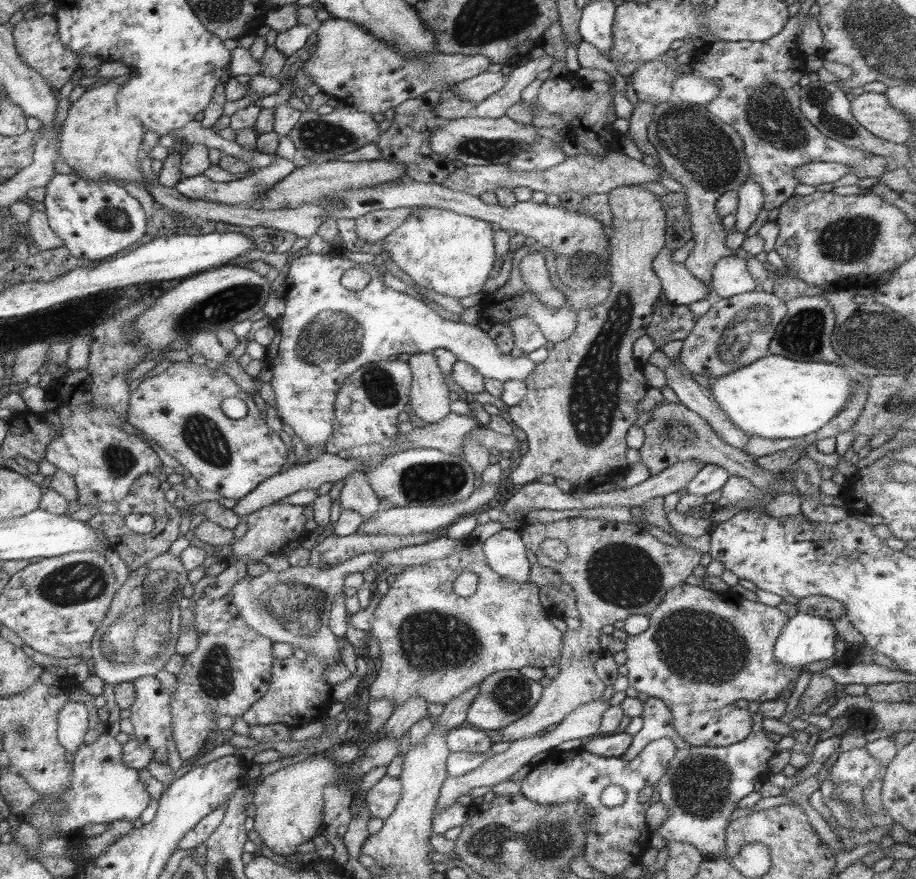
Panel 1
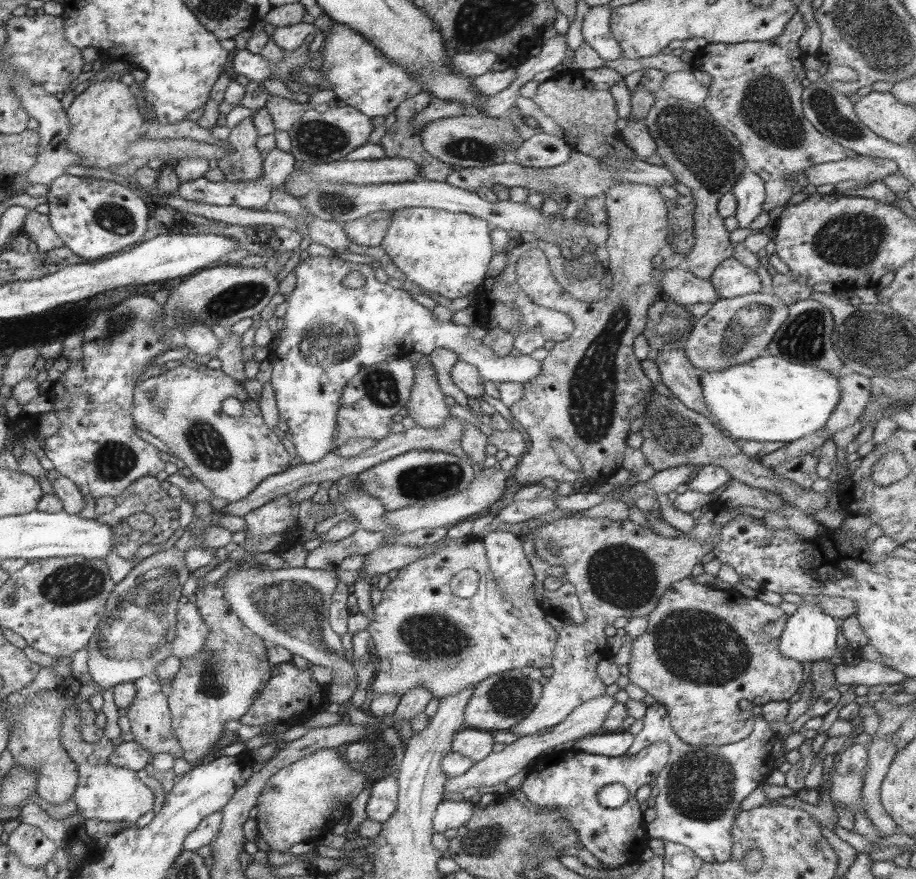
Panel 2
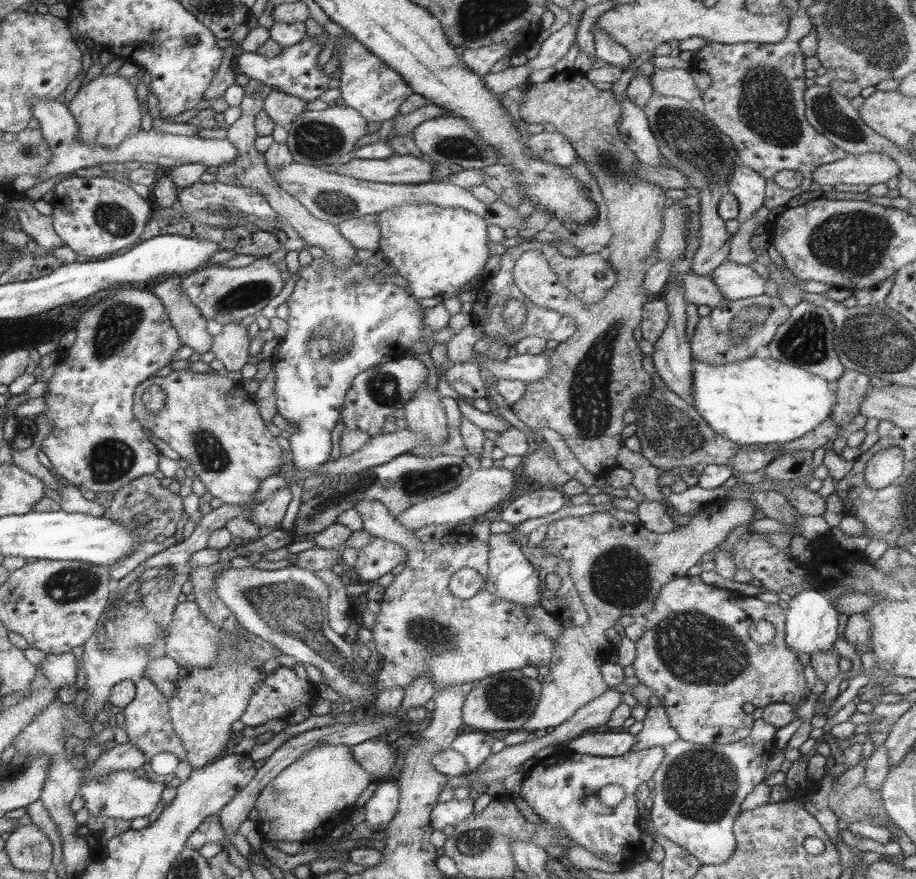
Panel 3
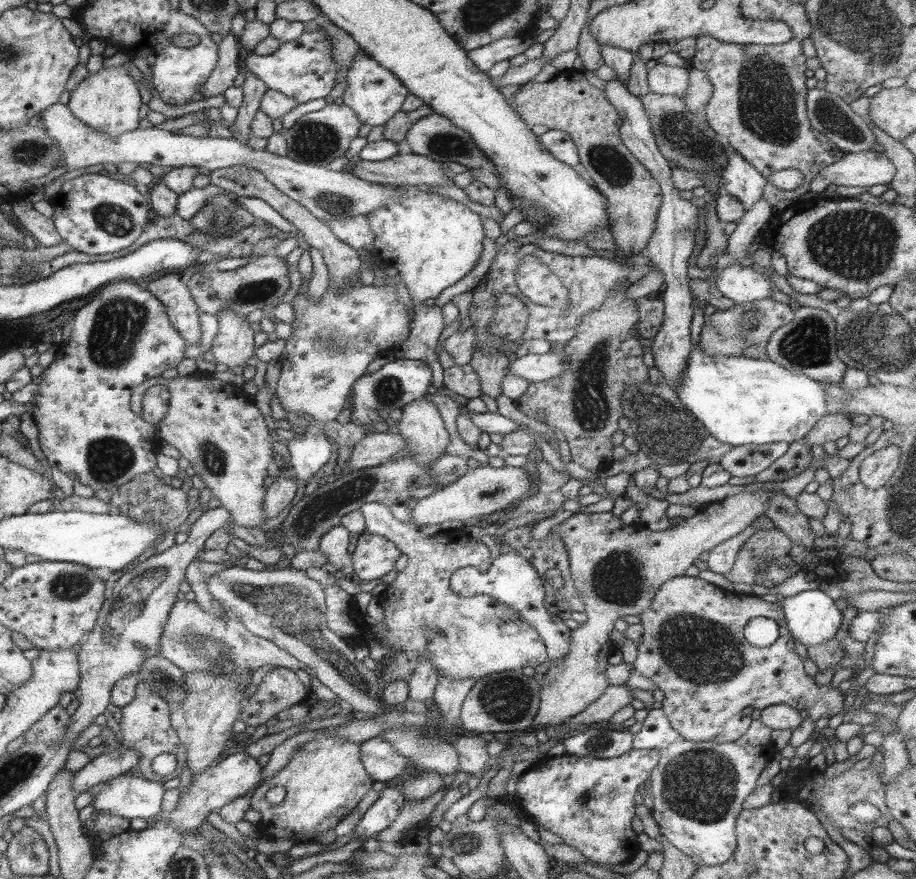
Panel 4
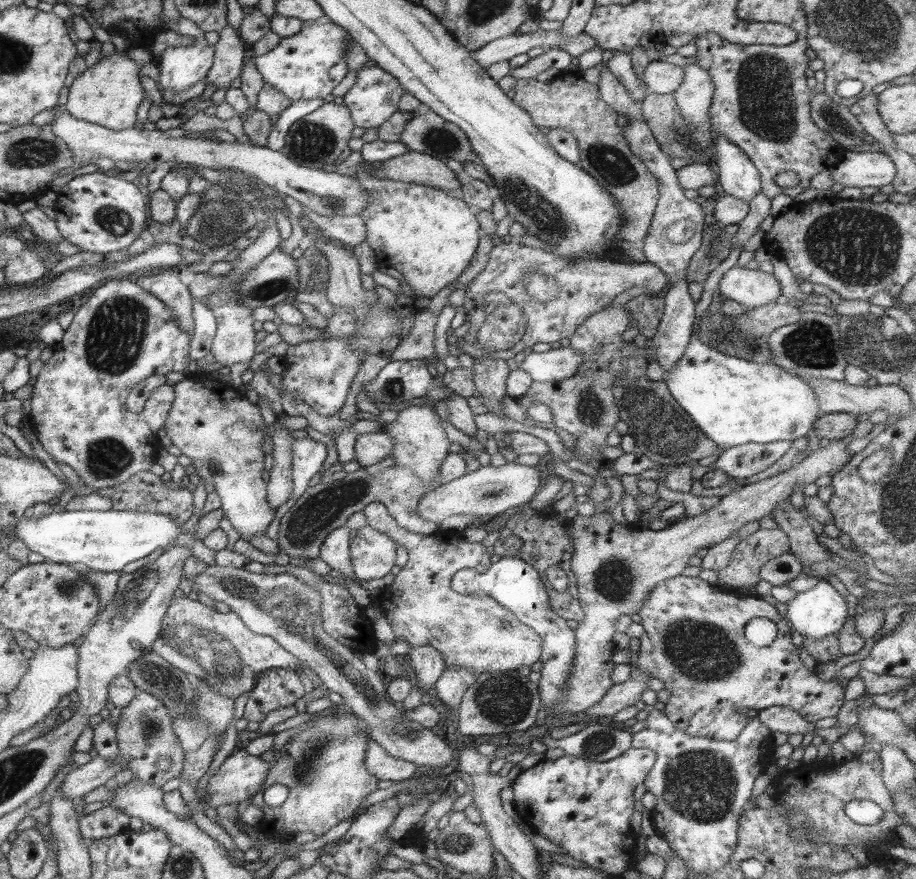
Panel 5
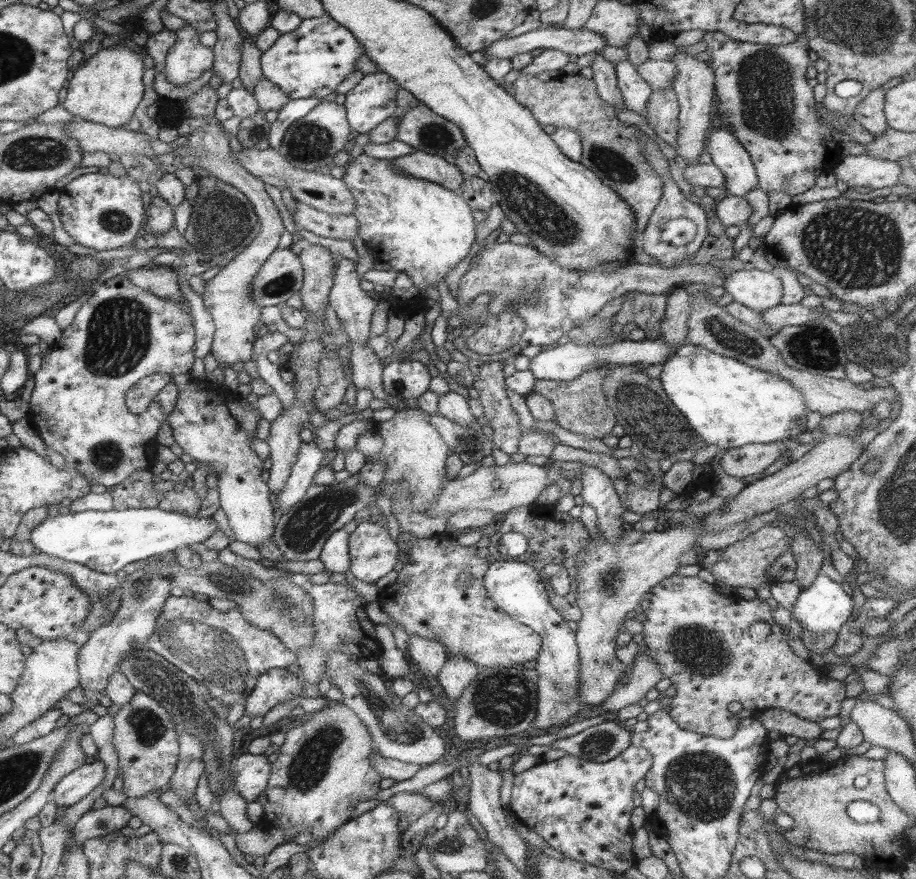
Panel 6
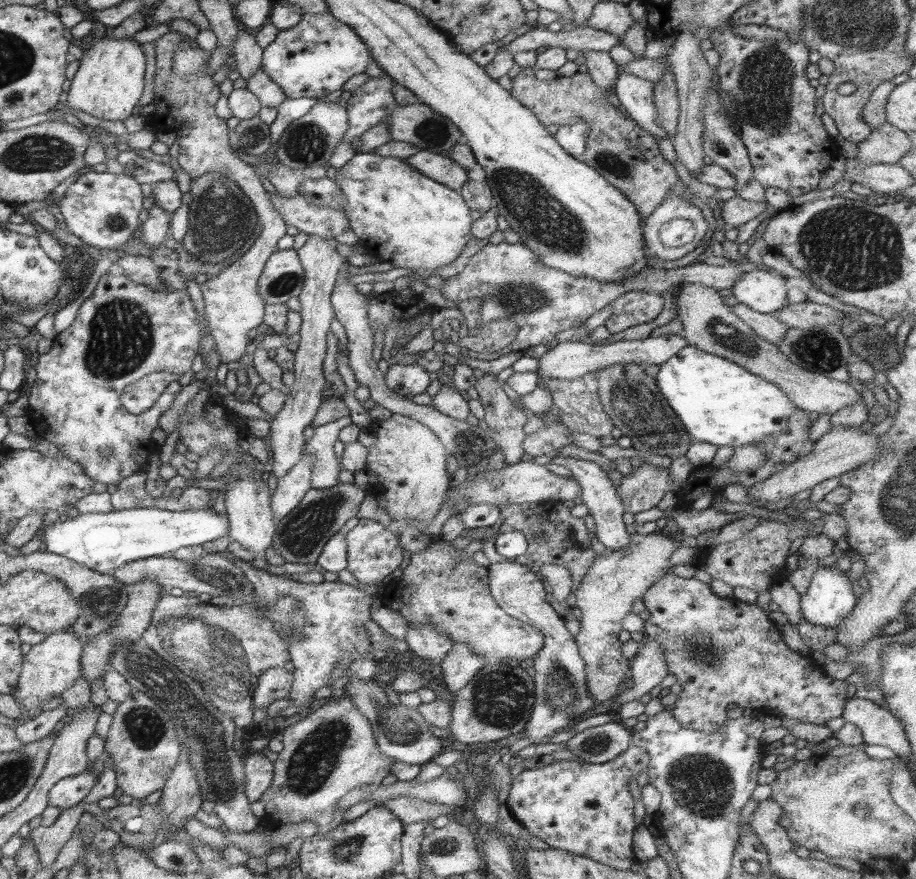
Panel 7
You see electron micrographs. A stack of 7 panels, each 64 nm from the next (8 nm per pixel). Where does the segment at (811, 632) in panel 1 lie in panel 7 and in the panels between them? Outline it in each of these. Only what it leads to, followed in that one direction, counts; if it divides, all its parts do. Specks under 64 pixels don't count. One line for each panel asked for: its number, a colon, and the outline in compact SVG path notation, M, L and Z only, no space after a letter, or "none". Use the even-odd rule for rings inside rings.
2: M805 594L801 596L801 602L797 604L797 610L787 616L787 622L785 622L785 630L779 638L779 654L785 656L785 658L791 658L795 662L813 662L813 660L821 660L821 658L831 658L837 650L837 618L833 618L831 614L823 612L819 600L819 596L815 594Z
3: M803 590L787 600L785 610L785 642L793 652L823 652L835 644L837 638L837 610L821 590Z
4: M825 582L817 590L783 598L781 608L793 640L799 640L805 648L833 638L841 626L841 612L835 600L825 594Z
5: M817 578L811 590L799 592L787 604L789 626L805 638L837 634L847 618L847 600L825 578Z
6: M819 574L809 588L801 590L793 608L793 618L811 632L839 632L851 616L851 610L853 600L843 592L841 584Z
7: M815 566L807 594L799 602L803 620L831 628L845 620L855 604L857 598L847 572L827 566Z

